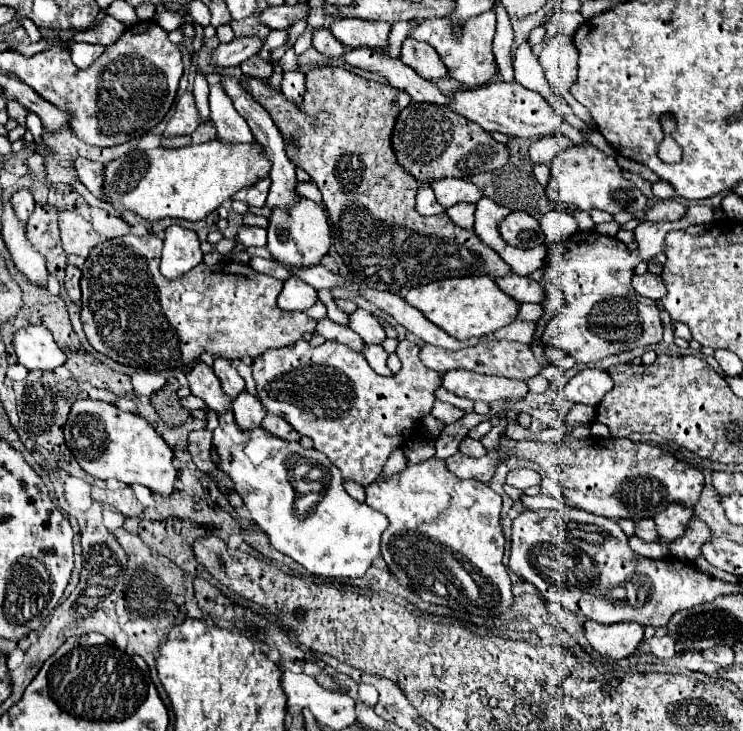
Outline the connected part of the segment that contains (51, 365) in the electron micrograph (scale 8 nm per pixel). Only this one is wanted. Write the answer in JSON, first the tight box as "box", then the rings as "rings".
{"box":[14,326,66,370],"rings":[[[26,326],[18,330],[14,336],[14,350],[18,362],[28,370],[54,370],[66,362],[66,354],[44,326]]]}

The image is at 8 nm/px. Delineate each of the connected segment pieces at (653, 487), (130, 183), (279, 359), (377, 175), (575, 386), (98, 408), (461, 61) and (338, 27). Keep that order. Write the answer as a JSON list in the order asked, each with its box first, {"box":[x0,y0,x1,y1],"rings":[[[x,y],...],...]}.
[{"box":[446,434,704,522],"rings":[[[502,434],[496,450],[486,450],[482,458],[472,458],[458,452],[446,460],[446,466],[458,478],[490,482],[496,466],[508,456],[536,462],[550,478],[556,478],[570,506],[612,520],[630,518],[636,522],[640,518],[652,518],[672,502],[694,508],[704,488],[704,474],[696,466],[674,458],[662,448],[644,442],[632,442],[628,438],[590,436],[586,440],[576,440],[572,434],[568,434],[560,444],[544,444],[536,440],[514,442]]]},{"box":[104,138,270,220],"rings":[[[214,138],[210,142],[190,144],[184,148],[128,152],[106,166],[104,192],[112,204],[120,204],[146,220],[166,216],[202,220],[220,204],[230,200],[238,190],[256,184],[268,174],[270,160],[256,140],[250,144],[224,144]]]},{"box":[254,340,442,486],"rings":[[[298,340],[292,346],[284,346],[278,350],[266,350],[260,358],[254,360],[254,380],[258,386],[258,398],[268,414],[282,416],[288,420],[294,430],[302,436],[310,436],[314,440],[314,448],[324,452],[332,464],[342,470],[344,478],[352,478],[362,486],[368,486],[382,474],[384,462],[388,460],[394,446],[402,446],[410,440],[412,432],[418,430],[424,414],[430,414],[434,392],[442,384],[442,376],[434,370],[426,368],[418,358],[420,348],[408,340],[400,342],[400,360],[402,370],[390,378],[378,376],[366,362],[360,352],[352,348],[326,340],[320,346],[310,346],[308,340]]]},{"box":[248,68,510,294],"rings":[[[312,68],[306,76],[306,96],[300,106],[288,102],[282,92],[272,90],[260,78],[248,78],[248,92],[256,102],[260,102],[280,128],[282,136],[288,140],[296,140],[298,148],[288,146],[288,156],[300,168],[304,168],[310,178],[318,184],[328,218],[332,222],[332,244],[336,252],[342,256],[348,270],[360,278],[360,282],[374,290],[394,292],[400,294],[406,288],[428,284],[432,280],[452,278],[452,276],[480,276],[488,274],[492,278],[504,276],[510,272],[508,264],[486,244],[472,230],[464,230],[454,226],[448,214],[436,216],[420,216],[414,210],[418,182],[396,162],[392,150],[392,130],[396,116],[410,104],[410,96],[386,84],[364,80],[362,76],[344,70],[344,68]]]},{"box":[564,368,614,408],"rings":[[[584,368],[564,386],[564,394],[572,404],[588,404],[596,408],[604,394],[612,390],[612,386],[614,382],[604,370]]]},{"box":[64,400,178,496],"rings":[[[78,400],[70,410],[64,436],[66,446],[90,476],[100,480],[114,478],[130,486],[142,484],[162,496],[176,492],[174,482],[178,478],[178,470],[172,464],[174,454],[142,416],[122,412],[114,404],[102,400]]]},{"box":[410,10,496,88],"rings":[[[490,10],[490,12],[480,14],[478,18],[470,18],[468,22],[464,22],[464,34],[460,34],[460,38],[452,38],[452,22],[448,22],[446,18],[420,20],[418,26],[410,30],[410,36],[414,40],[422,40],[422,42],[430,44],[440,54],[444,64],[448,66],[450,76],[456,78],[458,82],[462,82],[464,86],[474,88],[474,86],[488,84],[492,80],[492,76],[496,74],[494,54],[492,54],[494,30],[496,30],[496,14],[494,14],[494,10]]]},{"box":[330,18,392,48],"rings":[[[342,18],[330,24],[330,32],[346,48],[388,48],[388,34],[392,24],[366,22],[358,18]]]}]

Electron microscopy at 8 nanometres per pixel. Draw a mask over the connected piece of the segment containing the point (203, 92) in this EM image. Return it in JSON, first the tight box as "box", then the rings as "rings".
{"box":[193,72,210,122],"rings":[[[199,72],[195,77],[193,95],[195,98],[196,106],[199,110],[200,118],[202,122],[206,122],[209,120],[210,114],[208,104],[209,86],[205,75],[201,72]]]}

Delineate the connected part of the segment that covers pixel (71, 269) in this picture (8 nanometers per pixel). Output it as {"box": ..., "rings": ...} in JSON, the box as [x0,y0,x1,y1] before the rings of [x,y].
{"box":[64,264,80,304],"rings":[[[72,264],[66,266],[66,278],[64,278],[64,286],[68,290],[68,296],[72,298],[72,302],[80,304],[80,270]]]}

